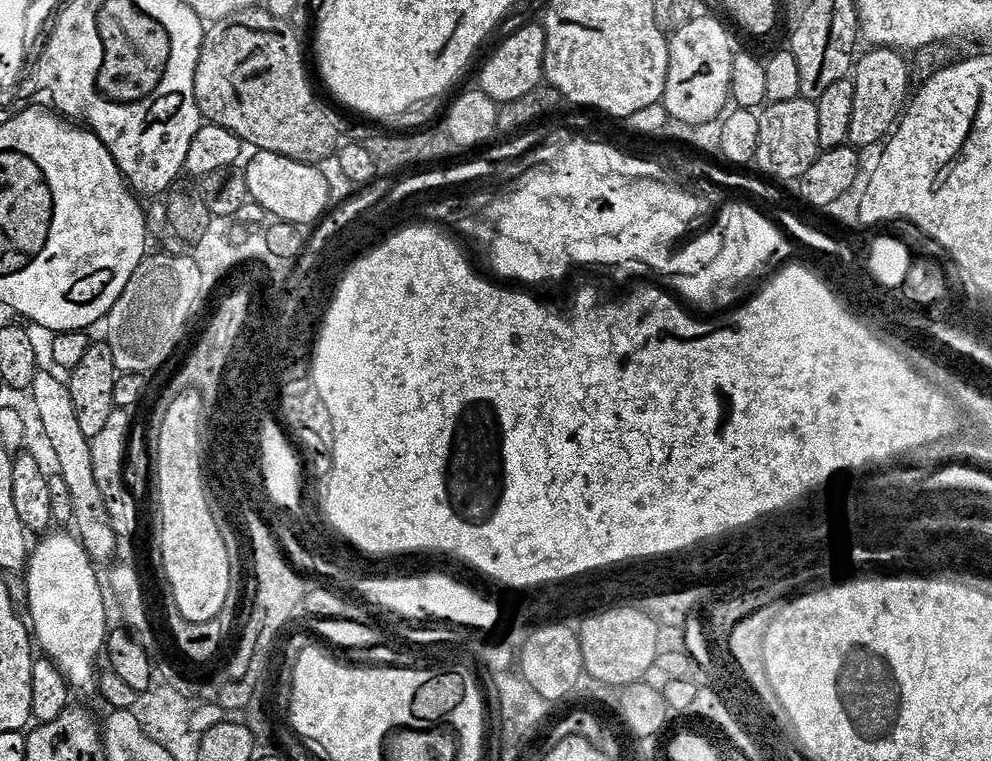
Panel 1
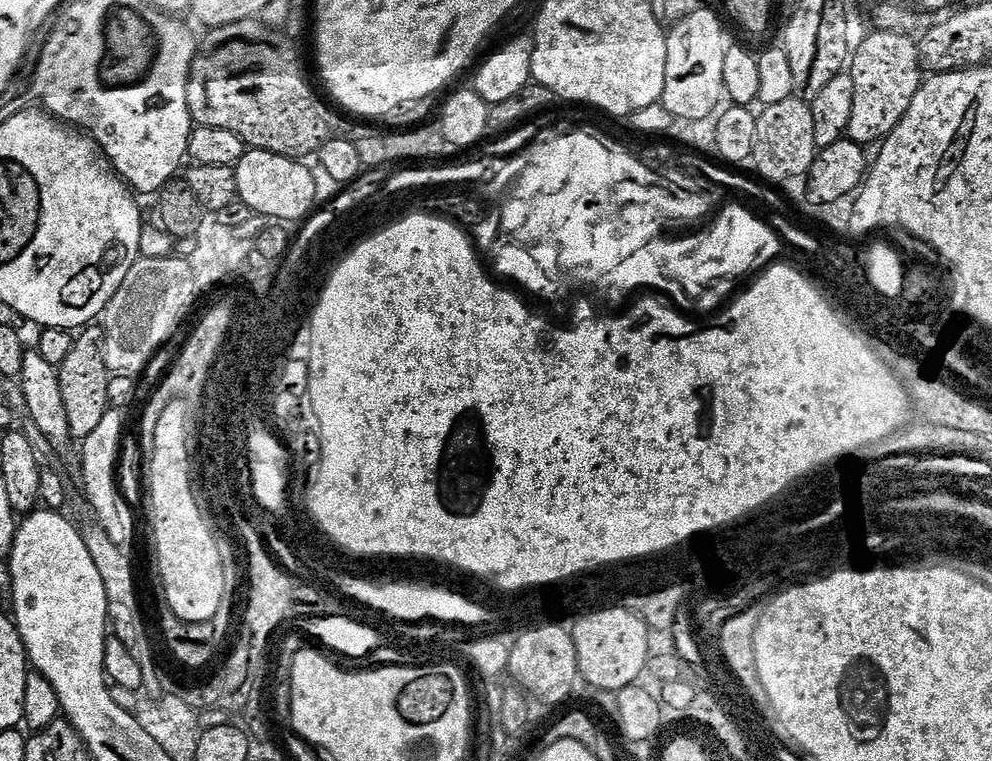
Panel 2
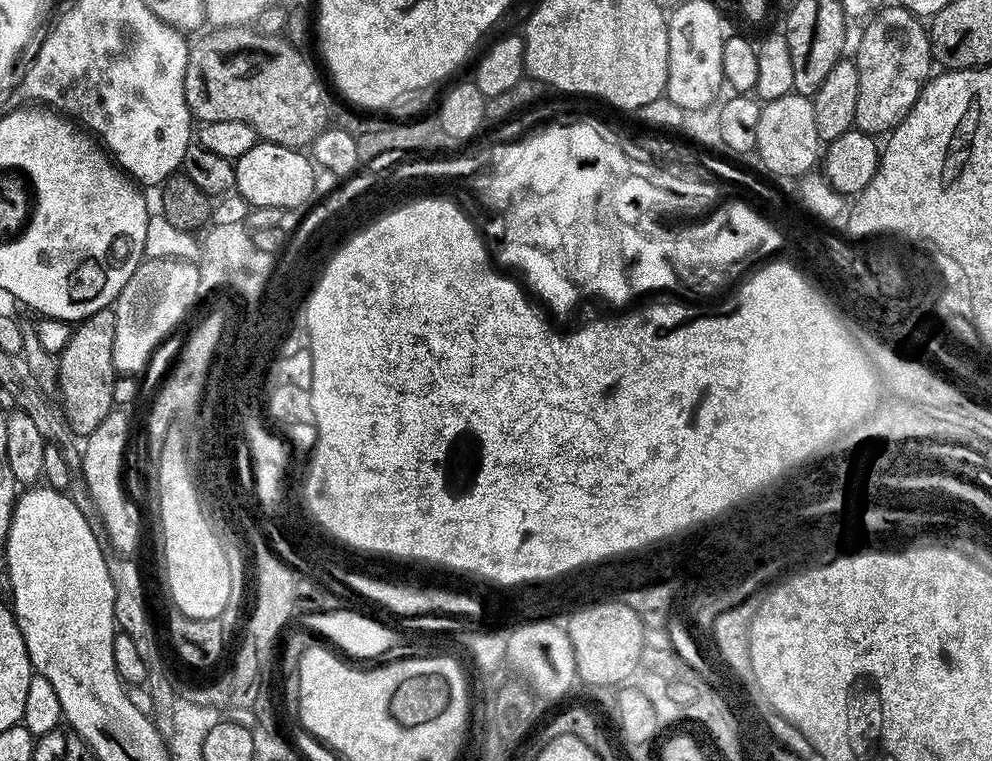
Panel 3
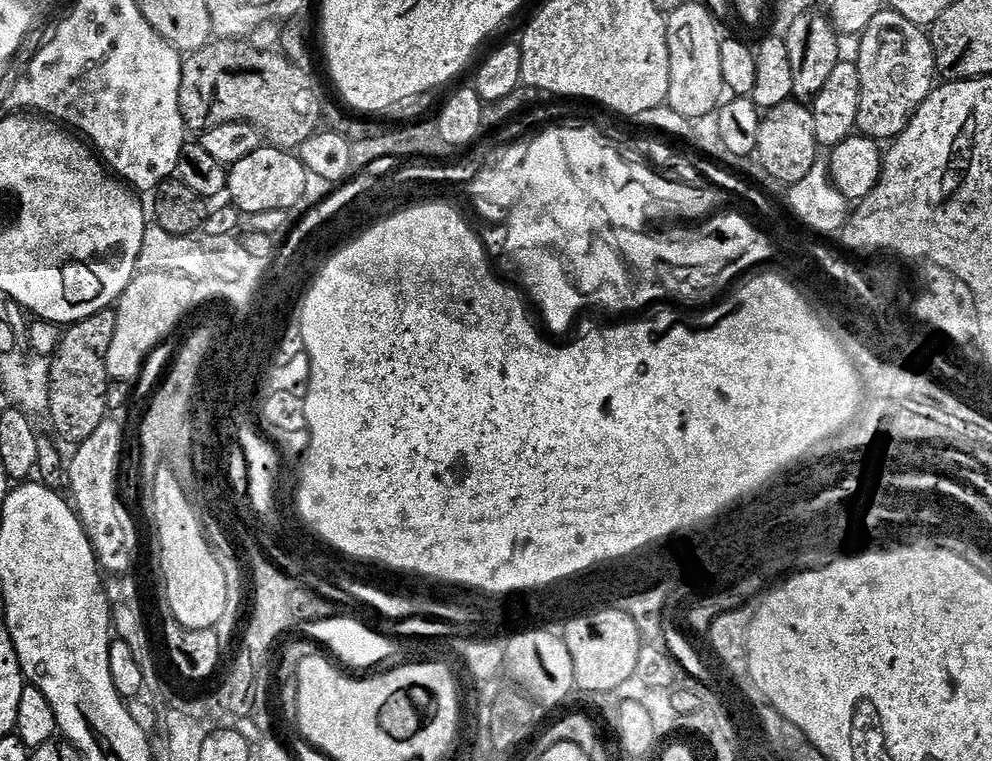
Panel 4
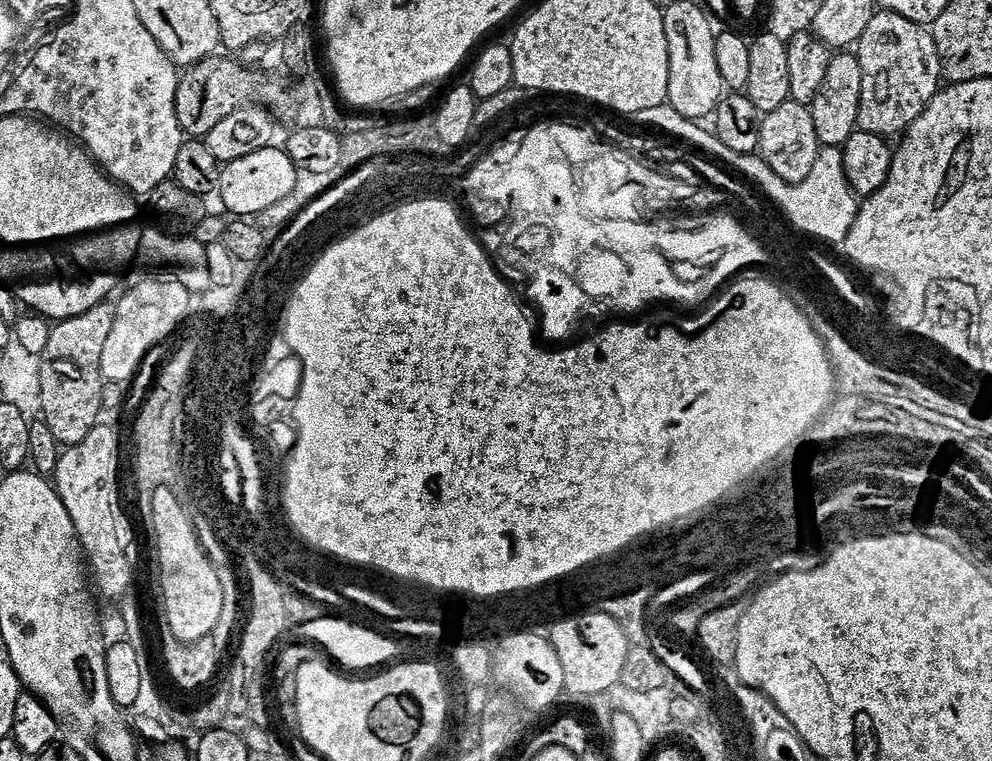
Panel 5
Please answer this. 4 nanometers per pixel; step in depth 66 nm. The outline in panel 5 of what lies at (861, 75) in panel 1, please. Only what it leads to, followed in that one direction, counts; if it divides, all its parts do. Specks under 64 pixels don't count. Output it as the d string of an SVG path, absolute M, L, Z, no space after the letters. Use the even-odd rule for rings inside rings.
M877 11L859 40L858 57L862 66L859 131L899 137L942 88L940 55L931 31L897 13Z

